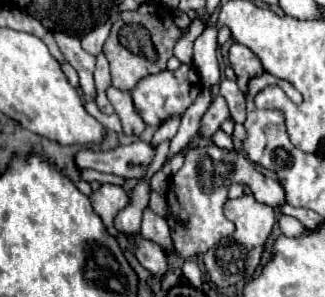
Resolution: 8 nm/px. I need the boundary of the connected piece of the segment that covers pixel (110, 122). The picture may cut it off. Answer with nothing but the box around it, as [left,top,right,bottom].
[86,102,122,133]

